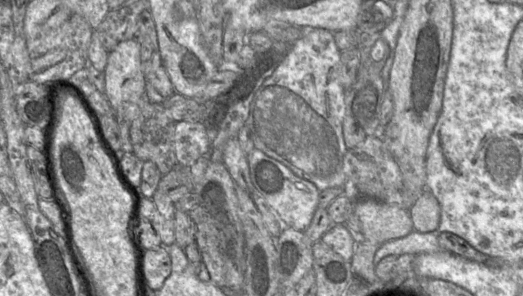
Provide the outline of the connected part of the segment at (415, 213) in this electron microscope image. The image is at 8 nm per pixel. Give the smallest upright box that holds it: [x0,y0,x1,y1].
[408,190,441,233]

